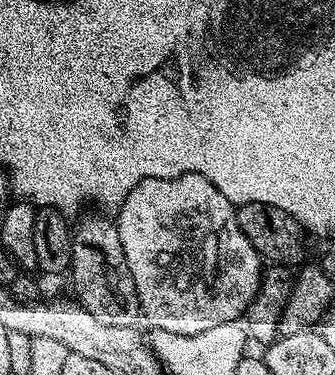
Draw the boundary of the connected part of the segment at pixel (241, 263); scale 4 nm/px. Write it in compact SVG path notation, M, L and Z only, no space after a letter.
M195 172L170 179L151 177L139 181L139 185L135 185L135 189L131 189L131 193L127 193L123 205L116 212L115 222L119 229L119 241L123 241L127 269L131 269L131 281L135 281L135 293L139 293L141 314L144 322L150 323L148 325L150 328L166 331L172 335L194 335L195 333L203 333L207 329L215 329L215 325L238 322L248 311L251 301L256 297L257 290L261 287L263 260L261 254L255 249L255 245L251 245L251 241L243 233L243 229L239 229L237 207L214 185L211 179Z

